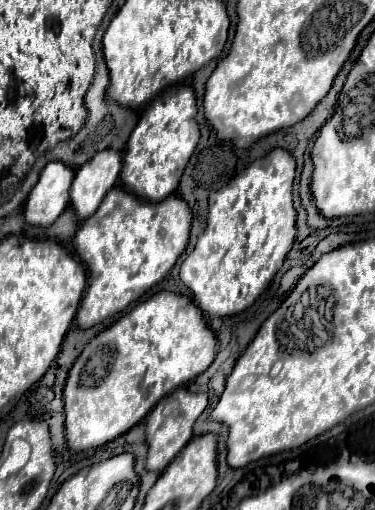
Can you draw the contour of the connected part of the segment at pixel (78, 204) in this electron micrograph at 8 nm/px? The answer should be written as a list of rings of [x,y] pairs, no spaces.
[[[116,150],[98,152],[98,156],[76,170],[70,188],[70,204],[80,220],[86,220],[98,210],[98,204],[104,200],[106,192],[114,188],[120,170],[122,156]]]

